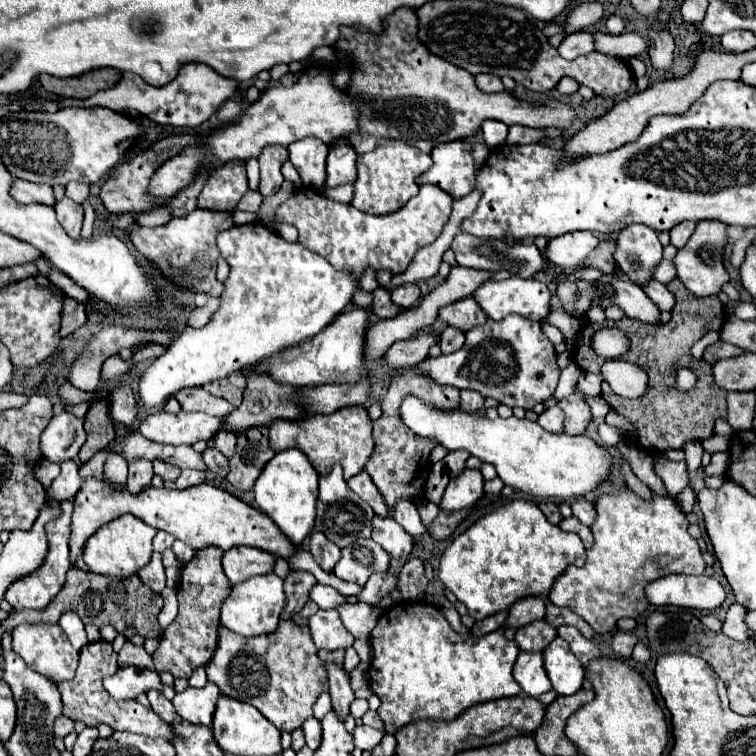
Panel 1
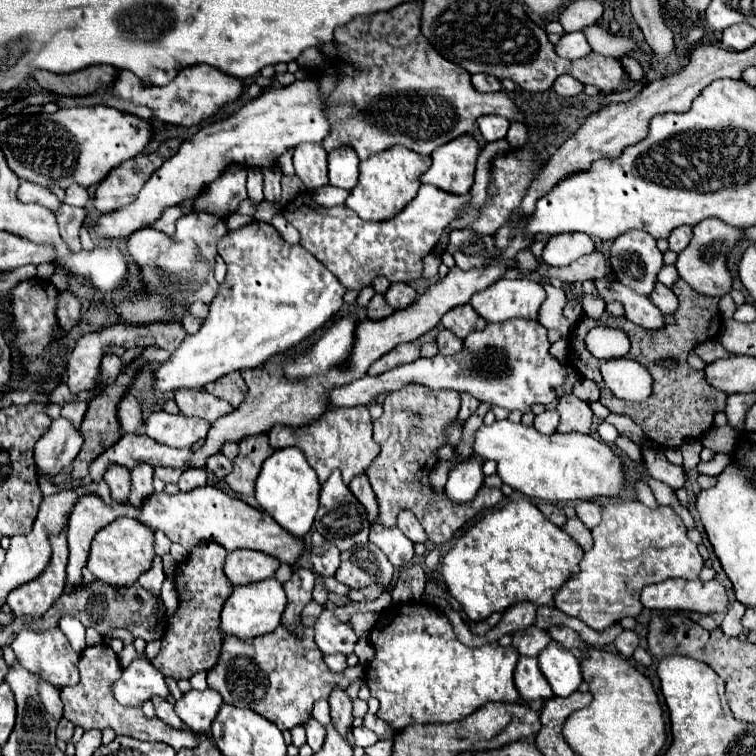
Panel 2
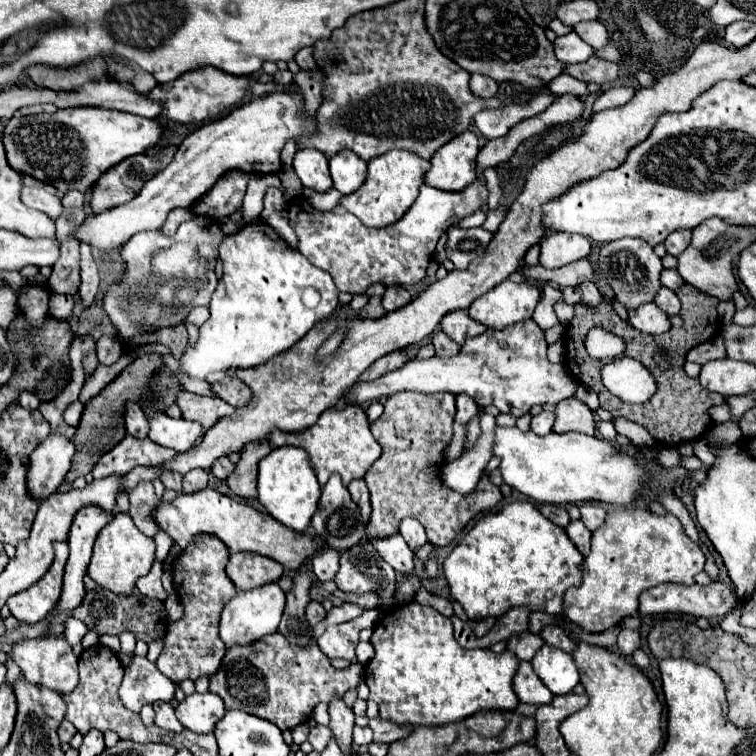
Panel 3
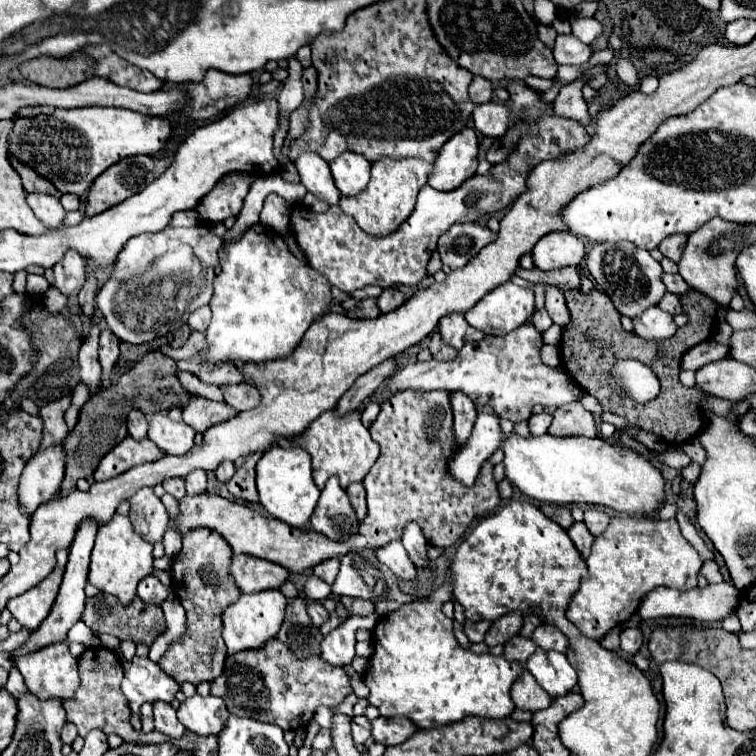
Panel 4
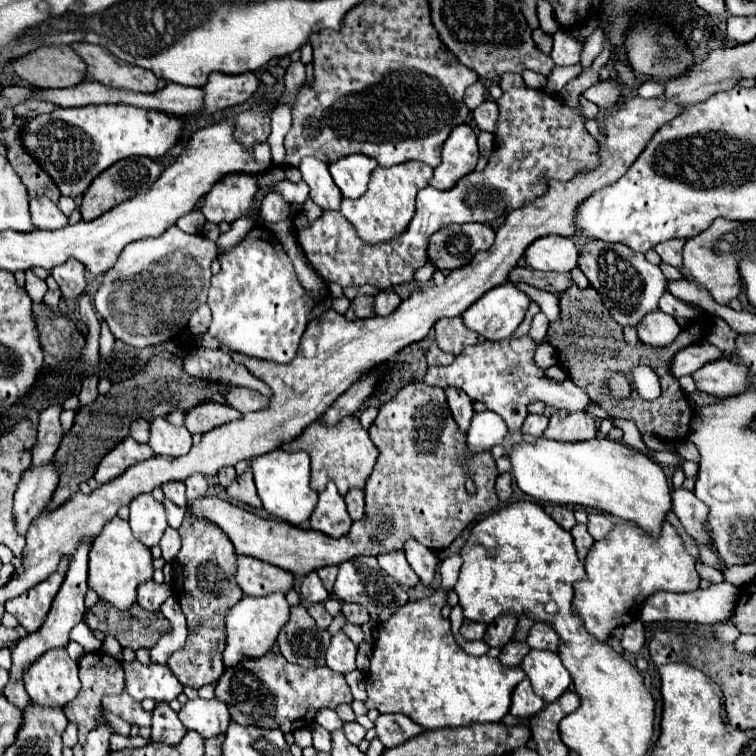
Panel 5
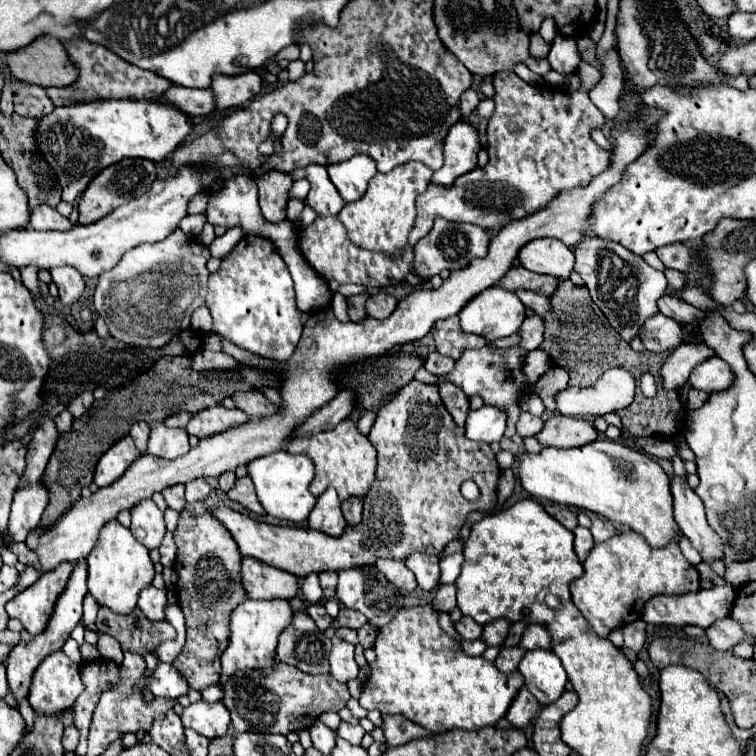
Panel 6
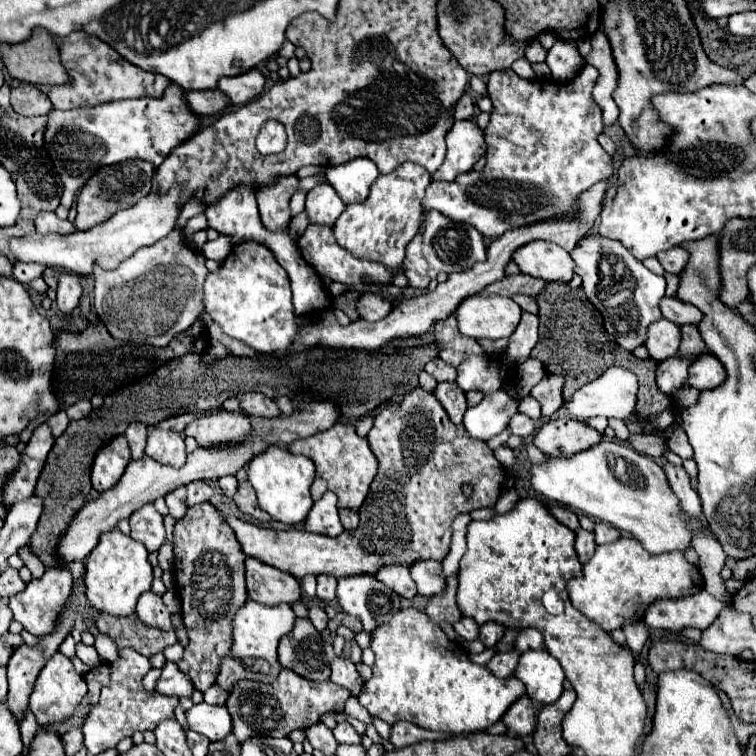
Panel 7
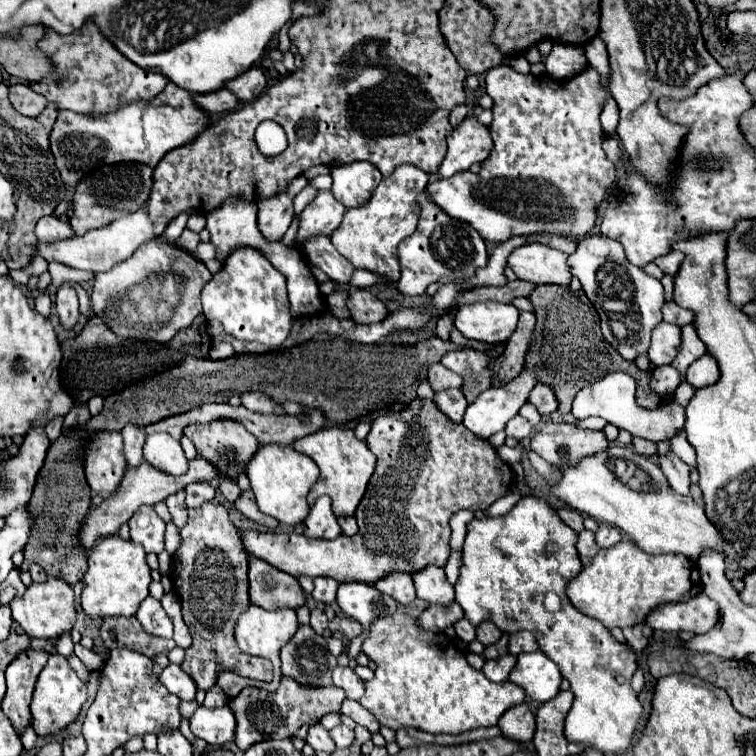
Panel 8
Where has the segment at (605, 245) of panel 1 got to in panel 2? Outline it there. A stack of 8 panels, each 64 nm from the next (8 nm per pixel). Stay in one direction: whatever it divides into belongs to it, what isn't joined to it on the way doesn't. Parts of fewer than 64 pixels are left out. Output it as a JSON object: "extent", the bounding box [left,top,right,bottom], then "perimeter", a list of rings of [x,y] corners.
{"extent":[538,250,608,284],"perimeter":[[[594,250],[592,254],[582,256],[580,260],[572,262],[566,268],[552,268],[552,266],[540,264],[538,272],[548,278],[560,278],[568,284],[584,282],[584,280],[598,280],[608,274],[608,258],[602,250]]]}

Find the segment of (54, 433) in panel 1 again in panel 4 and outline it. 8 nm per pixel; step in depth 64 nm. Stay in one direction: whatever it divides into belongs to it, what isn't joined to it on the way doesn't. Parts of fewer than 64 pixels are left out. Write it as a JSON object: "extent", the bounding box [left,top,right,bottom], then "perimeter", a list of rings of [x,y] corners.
{"extent":[18,444,66,514],"perimeter":[[[62,444],[48,446],[36,452],[20,478],[18,496],[26,514],[32,514],[42,502],[48,502],[60,492],[60,482],[66,472],[66,450]]]}

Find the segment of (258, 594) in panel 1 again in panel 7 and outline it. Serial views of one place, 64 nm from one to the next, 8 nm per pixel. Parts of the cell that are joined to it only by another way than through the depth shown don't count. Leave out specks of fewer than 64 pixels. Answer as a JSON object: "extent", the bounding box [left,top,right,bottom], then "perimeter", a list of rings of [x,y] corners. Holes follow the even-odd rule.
{"extent":[218,600,294,692],"perimeter":[[[248,600],[242,608],[238,608],[236,616],[234,616],[234,634],[232,634],[232,648],[230,648],[230,654],[226,658],[222,658],[222,666],[220,666],[220,674],[218,674],[218,684],[230,692],[230,688],[234,686],[234,682],[242,680],[242,678],[248,678],[248,680],[260,680],[260,682],[274,682],[274,678],[278,676],[278,670],[281,669],[281,664],[278,662],[278,656],[276,656],[276,648],[278,648],[278,642],[280,638],[292,630],[294,626],[294,612],[290,608],[290,604],[276,604],[276,606],[262,606],[254,600]],[[244,658],[262,658],[270,664],[270,672],[268,674],[262,674],[262,672],[252,672],[248,670],[242,660]]]}

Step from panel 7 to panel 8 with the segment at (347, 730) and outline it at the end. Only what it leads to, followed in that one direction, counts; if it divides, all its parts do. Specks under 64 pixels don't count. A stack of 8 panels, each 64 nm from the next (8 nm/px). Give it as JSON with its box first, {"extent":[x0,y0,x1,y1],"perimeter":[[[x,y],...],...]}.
{"extent":[330,724,354,748],"perimeter":[[[344,724],[332,728],[330,736],[334,738],[334,742],[336,742],[338,748],[350,748],[354,744],[354,730],[348,728],[348,726],[344,726]]]}

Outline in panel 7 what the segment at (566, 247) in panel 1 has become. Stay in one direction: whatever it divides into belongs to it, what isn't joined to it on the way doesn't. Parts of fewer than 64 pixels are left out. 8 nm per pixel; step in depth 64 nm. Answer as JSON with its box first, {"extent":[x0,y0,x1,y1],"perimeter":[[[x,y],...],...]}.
{"extent":[512,240,574,282],"perimeter":[[[546,240],[520,246],[512,260],[518,264],[520,272],[548,282],[570,282],[574,274],[572,256],[562,246]]]}

